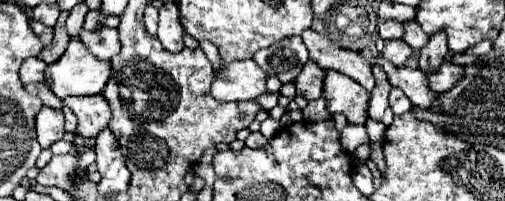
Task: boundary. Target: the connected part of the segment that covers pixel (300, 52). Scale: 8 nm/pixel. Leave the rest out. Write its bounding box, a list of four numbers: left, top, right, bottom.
[254,35,308,83]

